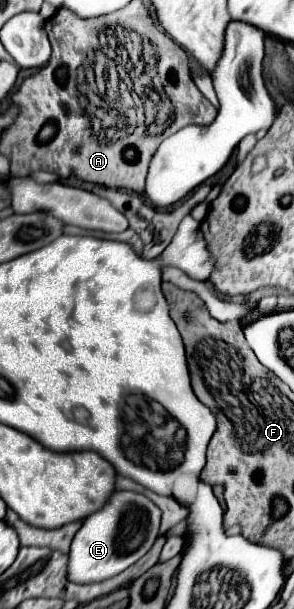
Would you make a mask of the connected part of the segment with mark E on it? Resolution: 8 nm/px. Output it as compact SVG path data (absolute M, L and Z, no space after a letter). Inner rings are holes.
M114 491L102 509L84 519L80 531L72 539L70 561L68 561L68 579L72 583L98 583L106 581L130 565L134 565L158 537L160 527L160 509L144 495L134 491ZM118 511L120 511L120 529L118 529Z

